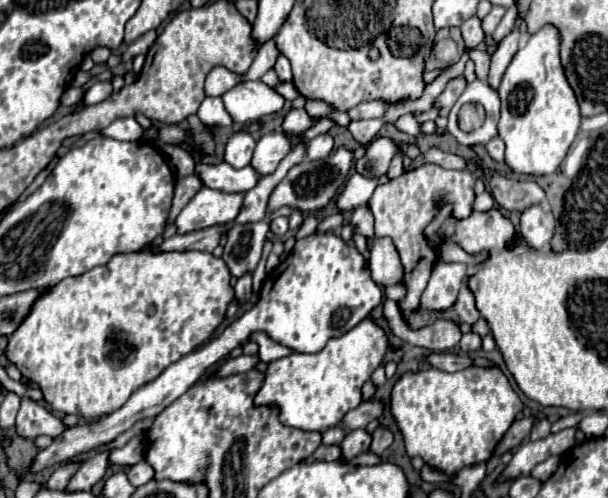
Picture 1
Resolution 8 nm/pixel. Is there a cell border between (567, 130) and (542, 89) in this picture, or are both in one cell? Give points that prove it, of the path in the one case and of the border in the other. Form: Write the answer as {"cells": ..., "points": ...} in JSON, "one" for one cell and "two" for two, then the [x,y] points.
{"cells":"one","points":[[558,121],[534,116]]}

